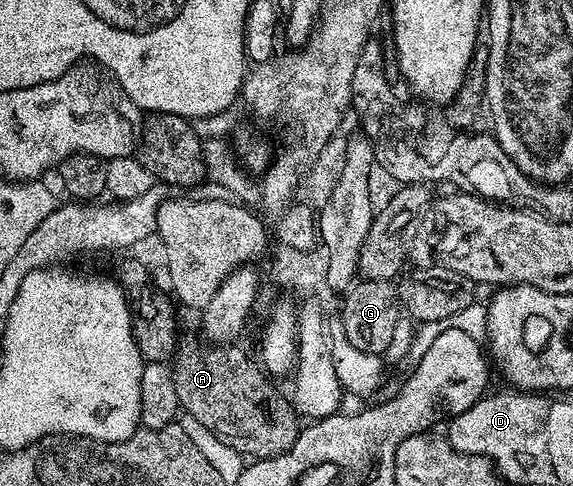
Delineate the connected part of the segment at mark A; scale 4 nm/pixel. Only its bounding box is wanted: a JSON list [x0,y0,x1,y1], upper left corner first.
[173,342,299,459]

